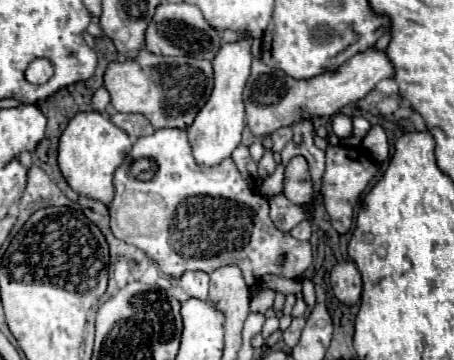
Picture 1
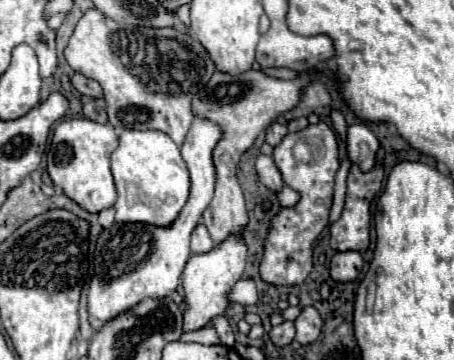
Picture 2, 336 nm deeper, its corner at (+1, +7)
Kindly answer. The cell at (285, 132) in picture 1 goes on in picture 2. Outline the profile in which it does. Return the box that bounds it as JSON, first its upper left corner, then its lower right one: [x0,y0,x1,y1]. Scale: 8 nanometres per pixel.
[267,121,287,147]

